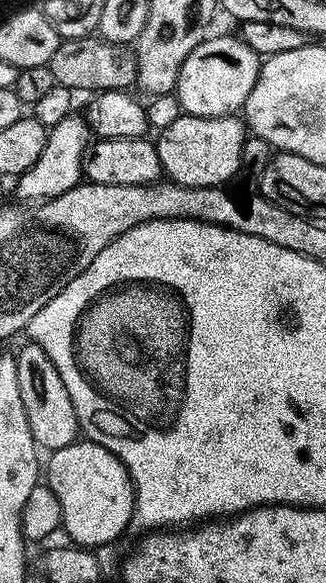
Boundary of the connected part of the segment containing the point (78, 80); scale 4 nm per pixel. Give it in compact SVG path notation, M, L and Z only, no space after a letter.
M95 35L75 40L62 40L48 64L51 67L54 82L75 93L123 91L130 88L137 79L136 50L128 46L112 45L109 41Z

